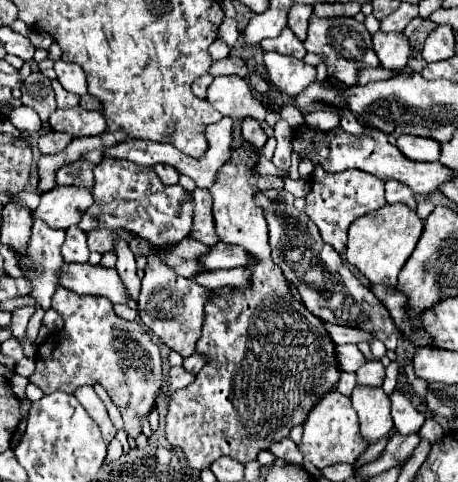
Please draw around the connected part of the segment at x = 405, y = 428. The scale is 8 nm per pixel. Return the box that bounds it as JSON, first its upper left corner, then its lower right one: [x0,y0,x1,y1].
[390,389,424,437]

